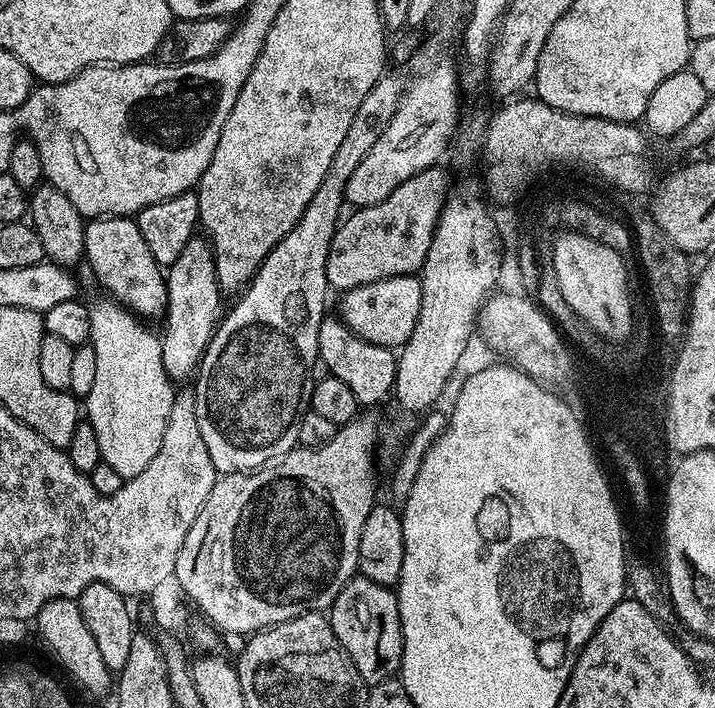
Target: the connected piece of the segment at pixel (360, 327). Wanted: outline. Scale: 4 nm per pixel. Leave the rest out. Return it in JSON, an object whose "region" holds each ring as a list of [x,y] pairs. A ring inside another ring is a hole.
{"region":[[[419,275],[386,277],[368,285],[354,286],[339,298],[339,319],[354,334],[366,342],[383,348],[399,350],[414,334],[414,322],[418,322],[418,310],[422,310],[422,286]]]}

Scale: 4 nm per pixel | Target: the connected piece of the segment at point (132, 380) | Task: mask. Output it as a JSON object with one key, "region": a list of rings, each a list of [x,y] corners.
{"region":[[[108,298],[103,299],[91,301],[88,309],[90,314],[88,344],[94,350],[95,379],[86,397],[86,422],[94,426],[101,461],[108,464],[117,474],[127,478],[142,474],[142,470],[150,466],[154,454],[158,454],[158,446],[162,446],[162,434],[166,434],[166,418],[170,418],[170,406],[174,402],[177,389],[166,374],[166,366],[162,366],[160,336],[152,333],[144,325],[147,323],[137,319],[123,304],[117,304]]]}

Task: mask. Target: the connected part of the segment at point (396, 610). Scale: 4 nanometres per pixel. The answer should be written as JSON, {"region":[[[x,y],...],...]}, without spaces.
{"region":[[[357,574],[346,582],[332,604],[330,619],[338,642],[342,642],[346,654],[350,654],[365,685],[381,684],[399,673],[404,635],[400,625],[400,607],[392,588],[378,586],[378,582],[370,582],[370,578]]]}

